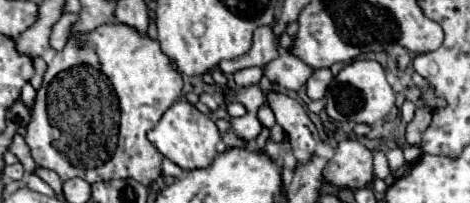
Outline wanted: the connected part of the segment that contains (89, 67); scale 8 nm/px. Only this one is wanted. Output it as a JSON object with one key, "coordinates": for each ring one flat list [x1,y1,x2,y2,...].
{"coordinates":[[103,24,87,34,73,32,61,52,49,62,43,84,33,104,33,118,27,126,27,146,37,166,53,170,61,180,83,178,89,184,101,180,133,178,149,186,161,176,163,154,147,140,147,132,159,122,163,112,181,96,181,74,161,52,159,42,139,30,117,24]]}

